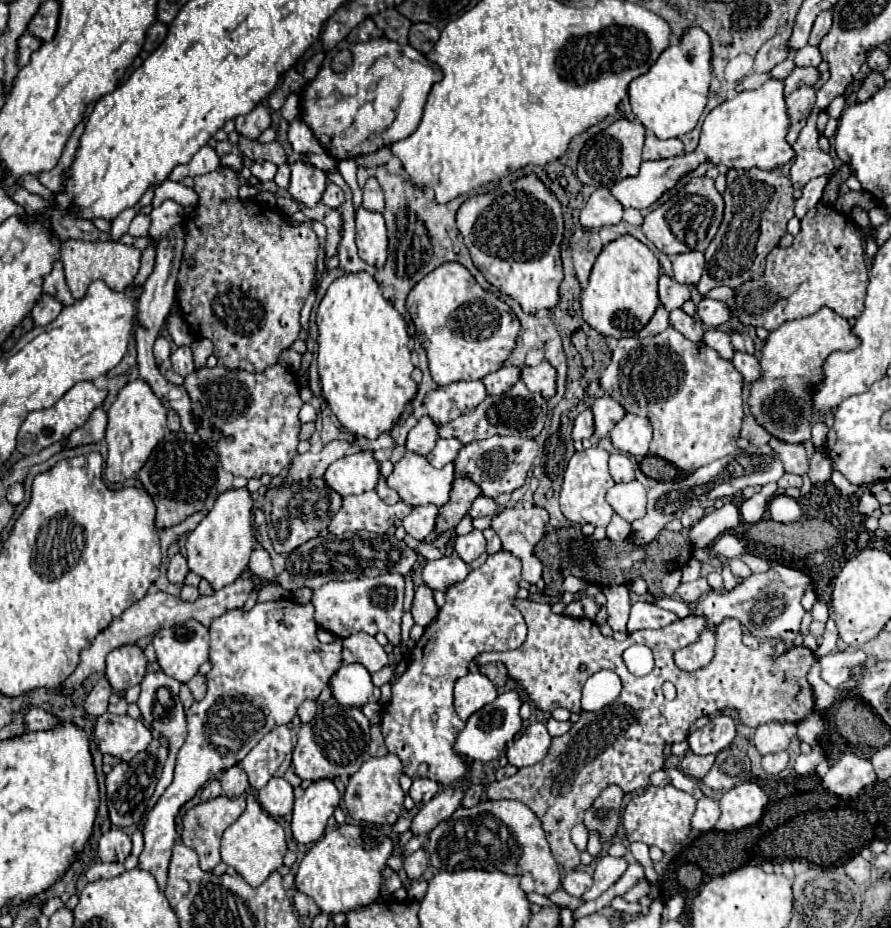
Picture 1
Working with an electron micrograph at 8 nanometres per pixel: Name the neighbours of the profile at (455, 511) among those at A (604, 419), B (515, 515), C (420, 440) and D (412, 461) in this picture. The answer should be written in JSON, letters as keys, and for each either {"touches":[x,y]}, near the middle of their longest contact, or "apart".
{"A":"apart","B":"apart","C":"apart","D":{"touches":[449,491]}}

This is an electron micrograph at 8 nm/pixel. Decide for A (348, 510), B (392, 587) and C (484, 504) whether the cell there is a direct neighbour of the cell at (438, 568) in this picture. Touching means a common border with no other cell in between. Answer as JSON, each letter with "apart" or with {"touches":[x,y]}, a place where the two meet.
{"A":"apart","B":"apart","C":"apart"}

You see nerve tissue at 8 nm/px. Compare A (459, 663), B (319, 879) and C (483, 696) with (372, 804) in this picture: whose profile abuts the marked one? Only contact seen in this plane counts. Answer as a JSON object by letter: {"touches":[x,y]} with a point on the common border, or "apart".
{"A":{"touches":[398,759]},"B":{"touches":[364,822]},"C":"apart"}

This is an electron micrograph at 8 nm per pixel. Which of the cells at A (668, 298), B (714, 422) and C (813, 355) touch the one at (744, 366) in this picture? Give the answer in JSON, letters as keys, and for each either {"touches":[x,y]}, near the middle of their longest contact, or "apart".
{"A":"apart","B":{"touches":[737,371]},"C":{"touches":[760,369]}}

